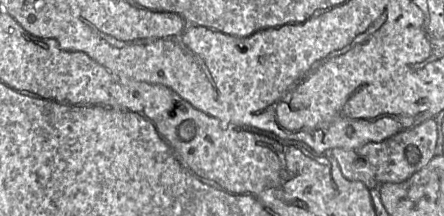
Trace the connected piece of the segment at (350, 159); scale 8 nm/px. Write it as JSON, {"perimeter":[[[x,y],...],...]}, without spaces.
{"perimeter":[[[334,148],[330,151],[342,175],[352,181],[362,182],[369,190],[378,187],[373,172],[356,153],[355,149]]]}

